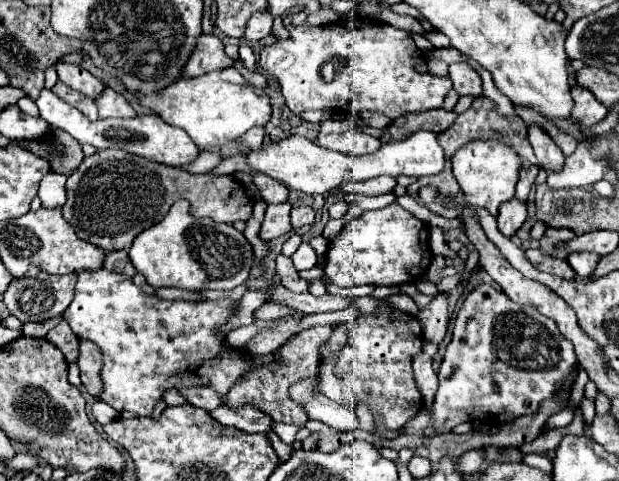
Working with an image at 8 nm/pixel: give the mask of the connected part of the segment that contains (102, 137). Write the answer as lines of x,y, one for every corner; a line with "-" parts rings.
47,88
37,98
37,108
39,108
41,118
47,120
51,126
65,130
79,144
91,144
97,150
119,148
119,150
127,150
129,154
139,154
143,158
149,158
153,162
163,162
163,164
169,164
169,166
187,164
187,162
195,160
197,154
199,154
199,148
191,142
191,138
183,130
179,130
171,124
165,124
155,114
141,114
141,116
135,116
135,118
107,118
107,120
91,122
79,110
75,110
73,106
63,102
59,96
55,96

